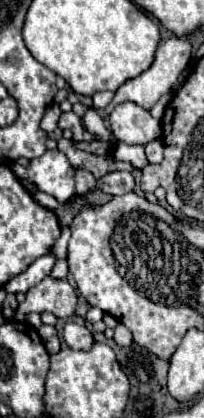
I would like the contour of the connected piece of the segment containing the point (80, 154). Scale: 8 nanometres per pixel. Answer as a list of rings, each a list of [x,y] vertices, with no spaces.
[[[61,138],[59,140],[59,150],[69,158],[69,162],[75,166],[75,168],[81,168],[81,170],[87,170],[91,172],[95,178],[101,178],[109,172],[115,172],[115,170],[124,170],[132,172],[135,168],[131,164],[125,164],[125,162],[113,162],[109,156],[97,156],[97,154],[89,154],[89,152],[83,152],[83,150],[75,150],[71,140],[67,138]]]

